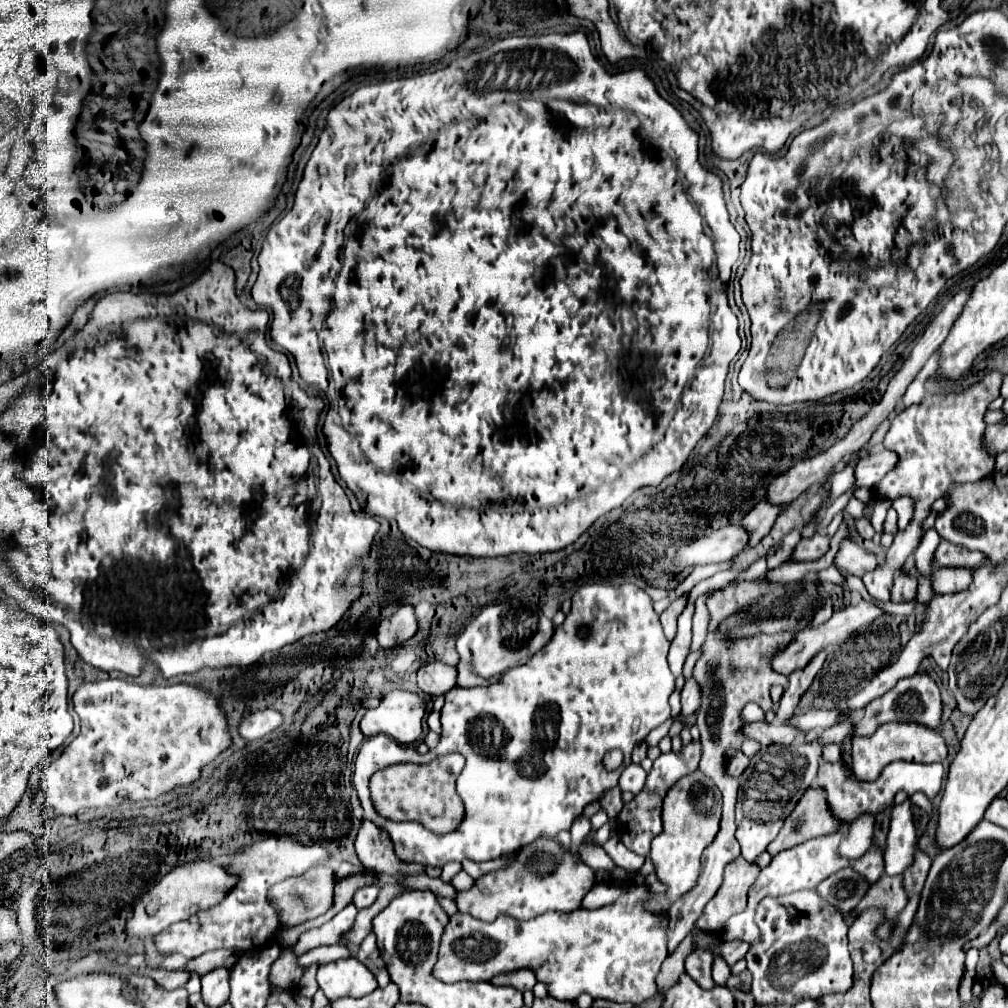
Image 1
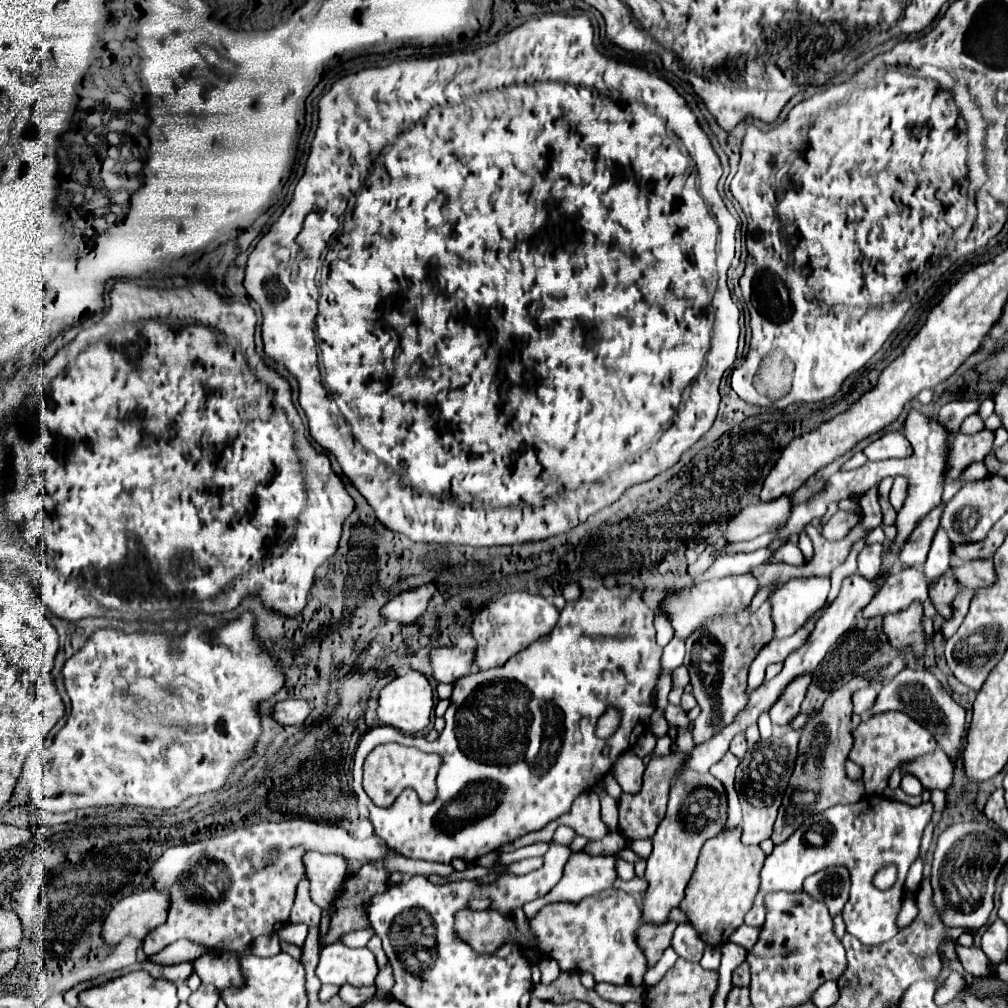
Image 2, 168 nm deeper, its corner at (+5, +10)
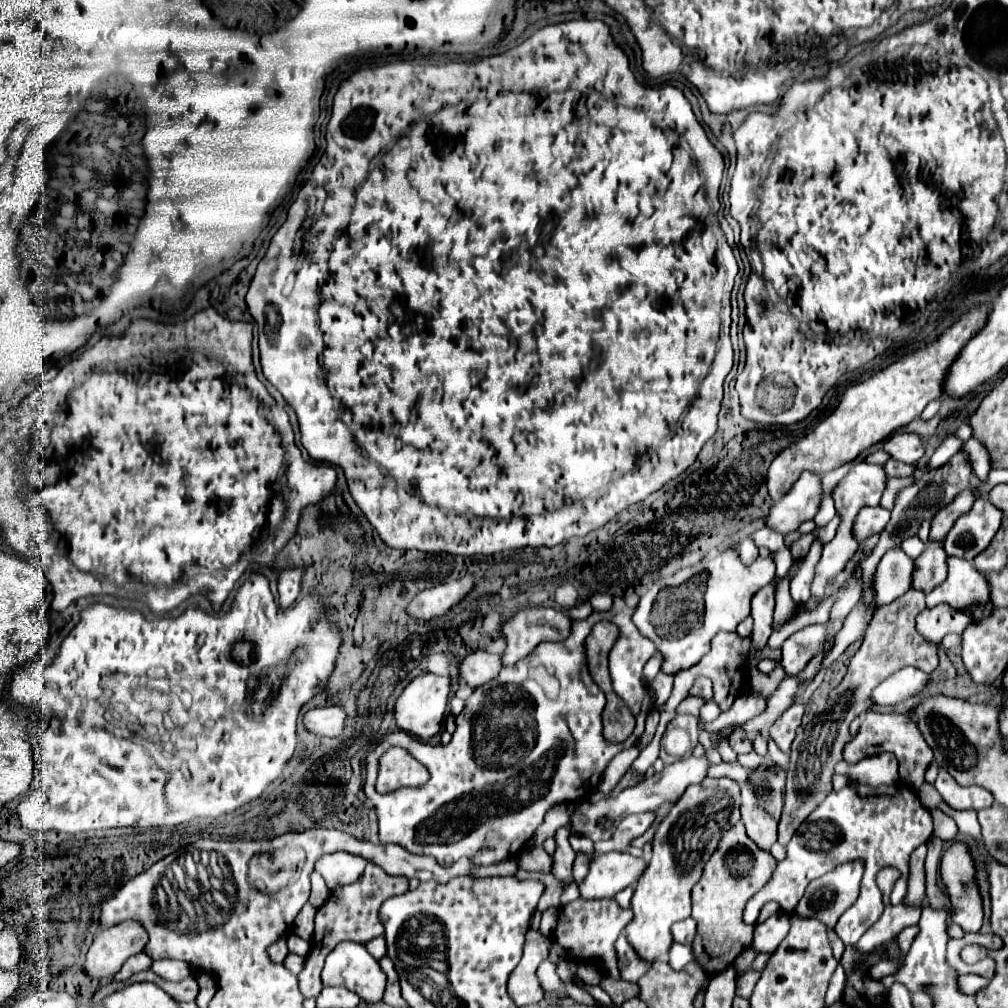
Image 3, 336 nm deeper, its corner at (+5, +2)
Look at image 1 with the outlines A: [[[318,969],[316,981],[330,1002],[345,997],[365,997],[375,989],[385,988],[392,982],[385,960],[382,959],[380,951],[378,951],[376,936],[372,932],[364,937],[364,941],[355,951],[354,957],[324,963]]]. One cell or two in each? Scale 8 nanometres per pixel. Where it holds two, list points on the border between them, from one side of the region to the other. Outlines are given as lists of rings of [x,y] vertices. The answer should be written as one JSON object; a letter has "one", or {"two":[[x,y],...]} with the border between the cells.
{"A":{"two":[[355,955],[374,975],[378,987]]}}

